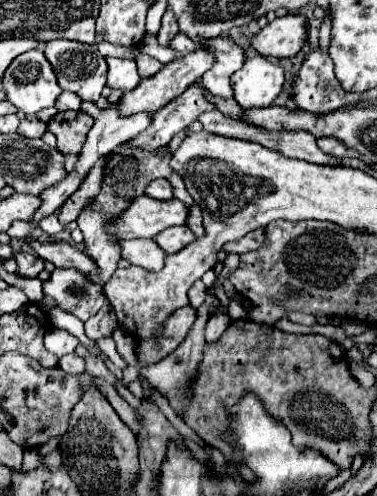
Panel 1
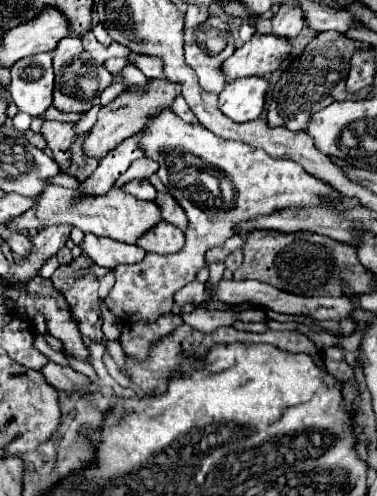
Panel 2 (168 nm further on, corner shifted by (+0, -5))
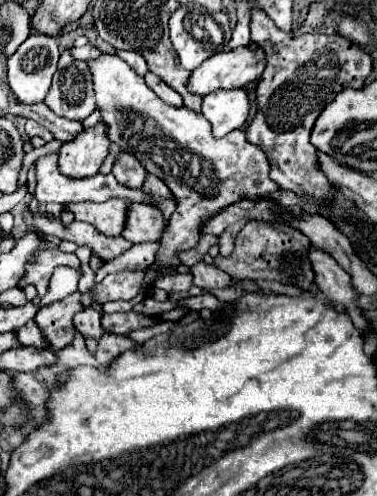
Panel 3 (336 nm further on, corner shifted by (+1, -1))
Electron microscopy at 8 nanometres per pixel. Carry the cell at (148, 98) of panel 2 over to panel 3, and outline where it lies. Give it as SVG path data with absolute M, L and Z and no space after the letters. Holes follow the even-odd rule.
M99 123L93 129L85 129L81 139L61 145L59 171L69 179L93 177L99 171L107 153L109 153L107 127Z

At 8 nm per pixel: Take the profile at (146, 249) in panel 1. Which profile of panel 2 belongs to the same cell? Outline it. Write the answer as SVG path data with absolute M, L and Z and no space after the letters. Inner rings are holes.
M88 233L84 235L84 241L80 247L84 253L88 253L88 257L94 263L98 263L100 267L108 267L108 269L114 269L124 263L140 263L140 259L144 259L146 255L146 251L138 245L102 239L102 237L88 235Z

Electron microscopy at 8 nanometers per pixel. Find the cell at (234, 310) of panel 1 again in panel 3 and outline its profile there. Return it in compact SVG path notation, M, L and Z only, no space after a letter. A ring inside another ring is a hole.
M205 261L195 263L189 271L193 275L193 285L201 289L223 289L231 285L231 277L227 273L219 271L215 265L209 265Z

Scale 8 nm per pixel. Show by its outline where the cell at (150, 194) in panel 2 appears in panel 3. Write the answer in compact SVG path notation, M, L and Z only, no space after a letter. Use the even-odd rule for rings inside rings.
M121 153L115 163L113 163L113 175L119 183L123 183L125 187L135 187L139 189L145 181L147 171L143 171L143 165L129 153Z

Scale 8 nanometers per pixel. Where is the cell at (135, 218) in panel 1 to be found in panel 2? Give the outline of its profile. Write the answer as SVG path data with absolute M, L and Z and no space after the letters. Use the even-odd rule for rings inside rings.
M48 185L42 191L42 195L34 201L34 205L22 215L18 215L16 219L12 219L10 223L6 223L6 227L18 229L18 231L28 231L28 229L40 231L48 225L70 223L82 229L84 233L92 233L96 237L110 237L110 239L124 241L124 243L136 243L146 231L150 231L162 221L164 217L162 217L162 209L158 203L140 201L138 197L128 195L122 189L112 189L108 191L108 195L102 195L102 197L80 199L74 189L66 189L60 185Z

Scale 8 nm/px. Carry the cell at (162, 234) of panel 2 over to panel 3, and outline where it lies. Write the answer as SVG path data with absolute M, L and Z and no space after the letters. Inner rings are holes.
M131 203L125 217L123 237L131 243L145 243L145 241L159 241L165 231L163 215L155 205L149 203Z

